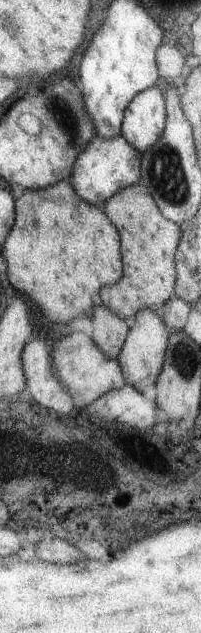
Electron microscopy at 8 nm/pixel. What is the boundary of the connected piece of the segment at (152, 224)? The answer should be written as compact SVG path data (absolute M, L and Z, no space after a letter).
M144 185L127 186L104 203L104 214L112 218L116 230L120 230L120 254L124 274L116 286L104 286L100 290L102 305L120 318L132 320L140 309L158 310L172 296L175 287L175 250L180 240L177 224L164 218L155 199Z

